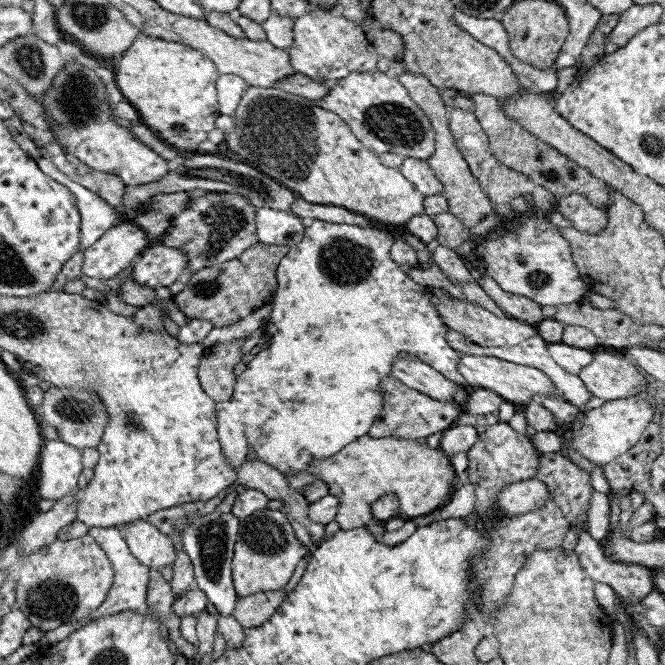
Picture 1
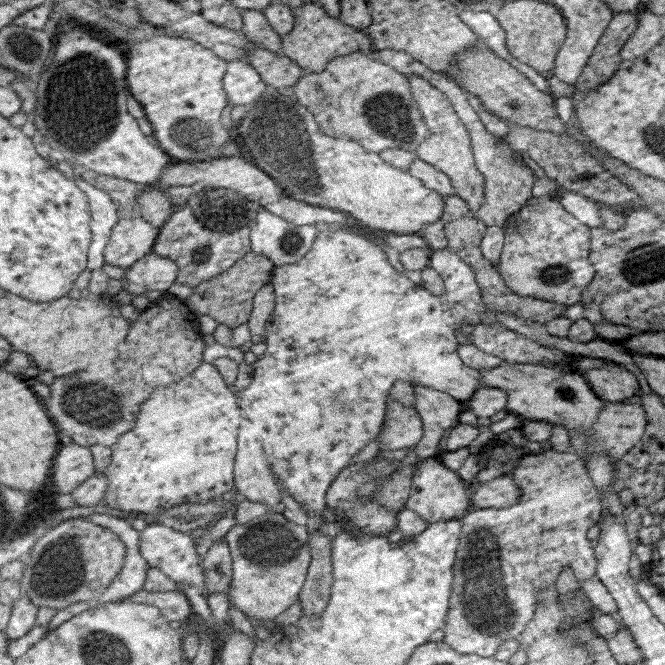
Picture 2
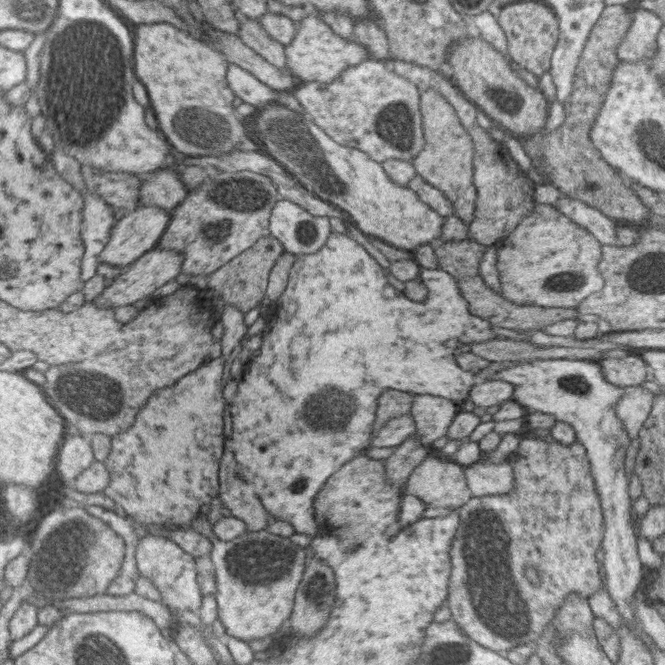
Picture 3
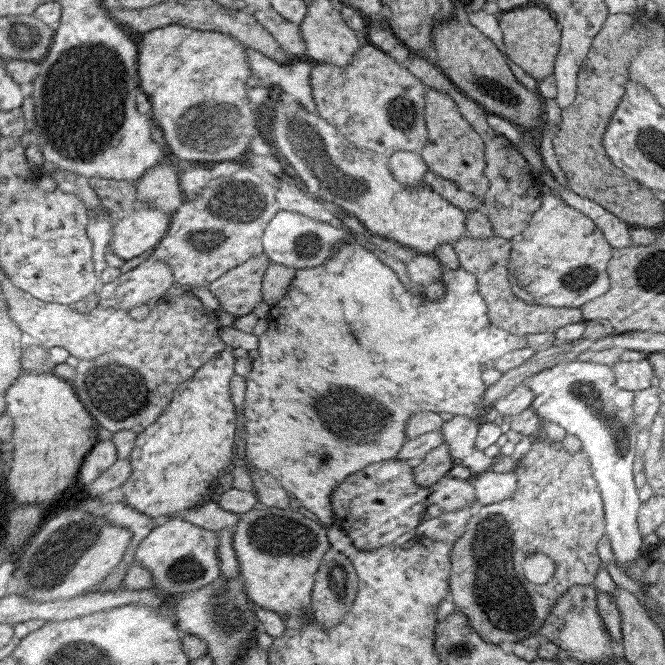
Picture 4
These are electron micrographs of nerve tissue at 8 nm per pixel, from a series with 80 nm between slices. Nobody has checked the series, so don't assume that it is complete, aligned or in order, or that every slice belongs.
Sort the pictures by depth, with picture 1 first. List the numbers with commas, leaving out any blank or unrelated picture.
1, 2, 3, 4

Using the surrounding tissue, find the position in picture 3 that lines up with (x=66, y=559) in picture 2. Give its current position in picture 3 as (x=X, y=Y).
(x=61, y=557)

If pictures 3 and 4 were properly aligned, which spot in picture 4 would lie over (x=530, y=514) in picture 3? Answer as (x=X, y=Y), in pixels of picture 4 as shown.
(x=535, y=515)

